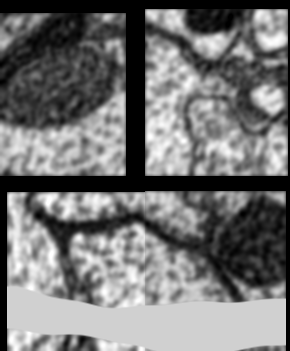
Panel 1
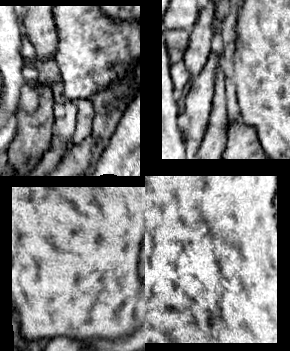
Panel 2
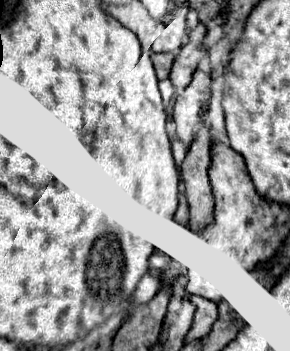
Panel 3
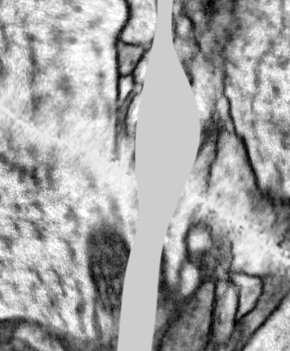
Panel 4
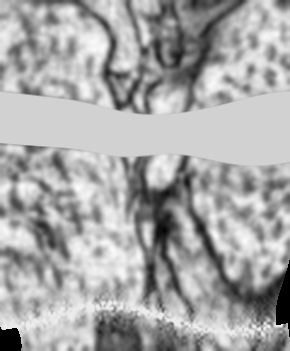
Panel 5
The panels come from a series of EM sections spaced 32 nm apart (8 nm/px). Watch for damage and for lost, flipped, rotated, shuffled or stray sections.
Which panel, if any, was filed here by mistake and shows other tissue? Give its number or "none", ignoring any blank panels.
1

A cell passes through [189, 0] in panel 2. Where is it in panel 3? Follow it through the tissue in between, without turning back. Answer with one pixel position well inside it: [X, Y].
[171, 34]

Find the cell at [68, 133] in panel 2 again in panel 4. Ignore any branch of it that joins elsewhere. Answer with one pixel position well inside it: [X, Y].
[225, 322]

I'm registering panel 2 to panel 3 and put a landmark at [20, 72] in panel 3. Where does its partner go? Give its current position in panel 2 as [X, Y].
[155, 245]

